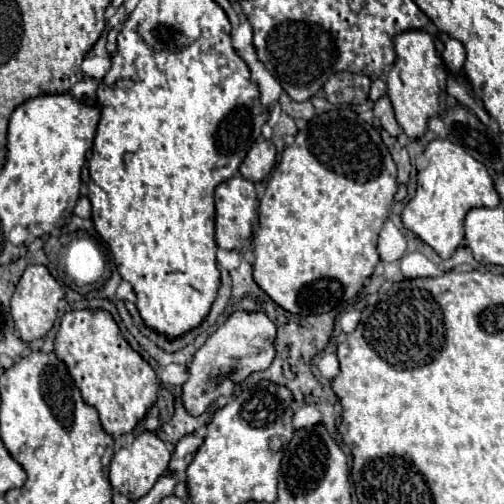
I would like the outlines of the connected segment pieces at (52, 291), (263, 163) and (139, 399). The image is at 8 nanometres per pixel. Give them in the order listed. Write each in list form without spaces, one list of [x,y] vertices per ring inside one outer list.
[[[29,266],[25,268],[13,296],[11,296],[11,316],[15,322],[15,328],[19,330],[19,338],[23,342],[33,342],[43,338],[55,324],[57,318],[57,306],[59,300],[65,298],[65,292],[59,282],[49,274],[45,266]]]
[[[259,140],[249,148],[245,160],[241,162],[239,172],[253,182],[267,180],[275,166],[275,158],[277,158],[275,144],[271,140]]]
[[[67,312],[61,318],[55,336],[55,354],[67,366],[75,386],[81,390],[85,404],[97,410],[103,430],[113,438],[131,434],[157,400],[159,382],[153,368],[137,352],[131,350],[109,312]]]

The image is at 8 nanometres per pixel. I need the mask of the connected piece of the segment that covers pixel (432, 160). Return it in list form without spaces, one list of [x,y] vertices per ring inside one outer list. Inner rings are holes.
[[[431,140],[425,148],[427,168],[417,174],[417,192],[401,212],[403,226],[417,234],[425,244],[429,244],[443,260],[451,258],[451,254],[463,242],[463,218],[471,208],[479,206],[499,206],[501,198],[495,190],[493,178],[487,168],[479,164],[471,154],[467,154],[457,144],[449,140]]]

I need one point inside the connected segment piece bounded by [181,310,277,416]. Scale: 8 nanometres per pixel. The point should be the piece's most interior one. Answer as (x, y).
(245, 344)

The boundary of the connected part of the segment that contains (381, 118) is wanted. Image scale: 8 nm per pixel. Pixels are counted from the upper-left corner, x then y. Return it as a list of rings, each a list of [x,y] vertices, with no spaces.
[[[381,96],[381,98],[375,102],[373,114],[375,114],[377,122],[379,122],[391,136],[399,136],[401,126],[399,126],[397,120],[395,120],[395,114],[393,114],[393,108],[391,108],[391,102],[389,102],[387,96]]]

